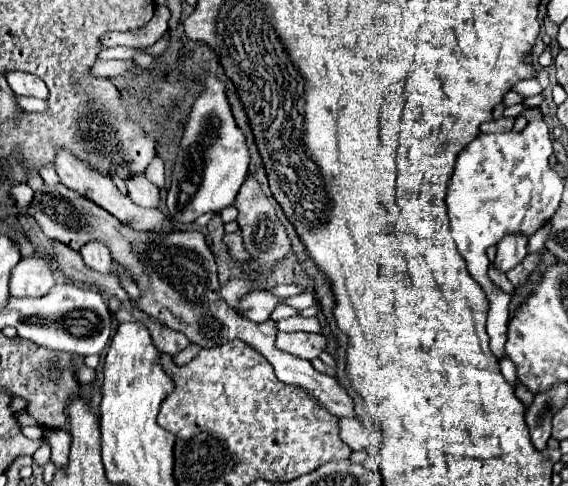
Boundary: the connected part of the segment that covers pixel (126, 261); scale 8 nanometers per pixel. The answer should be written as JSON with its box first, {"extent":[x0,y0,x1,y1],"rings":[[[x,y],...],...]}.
{"extent":[31,186,353,416],"rings":[[[45,186],[43,192],[35,194],[31,202],[31,216],[41,226],[43,234],[51,240],[59,240],[73,250],[81,250],[87,242],[103,242],[113,260],[123,264],[123,268],[131,268],[131,276],[141,290],[141,298],[131,300],[131,304],[145,314],[157,318],[165,326],[183,332],[191,344],[199,344],[201,348],[213,348],[225,344],[229,340],[241,338],[255,350],[259,350],[275,368],[279,380],[307,388],[307,392],[319,400],[331,414],[349,416],[353,410],[353,398],[345,392],[345,388],[327,374],[319,374],[309,360],[291,356],[275,348],[275,322],[251,322],[239,314],[235,314],[221,298],[219,298],[219,280],[213,252],[209,250],[205,236],[201,232],[169,232],[167,236],[155,236],[155,232],[139,232],[119,224],[115,216],[103,212],[97,204],[79,196],[77,192],[63,186]]]}

